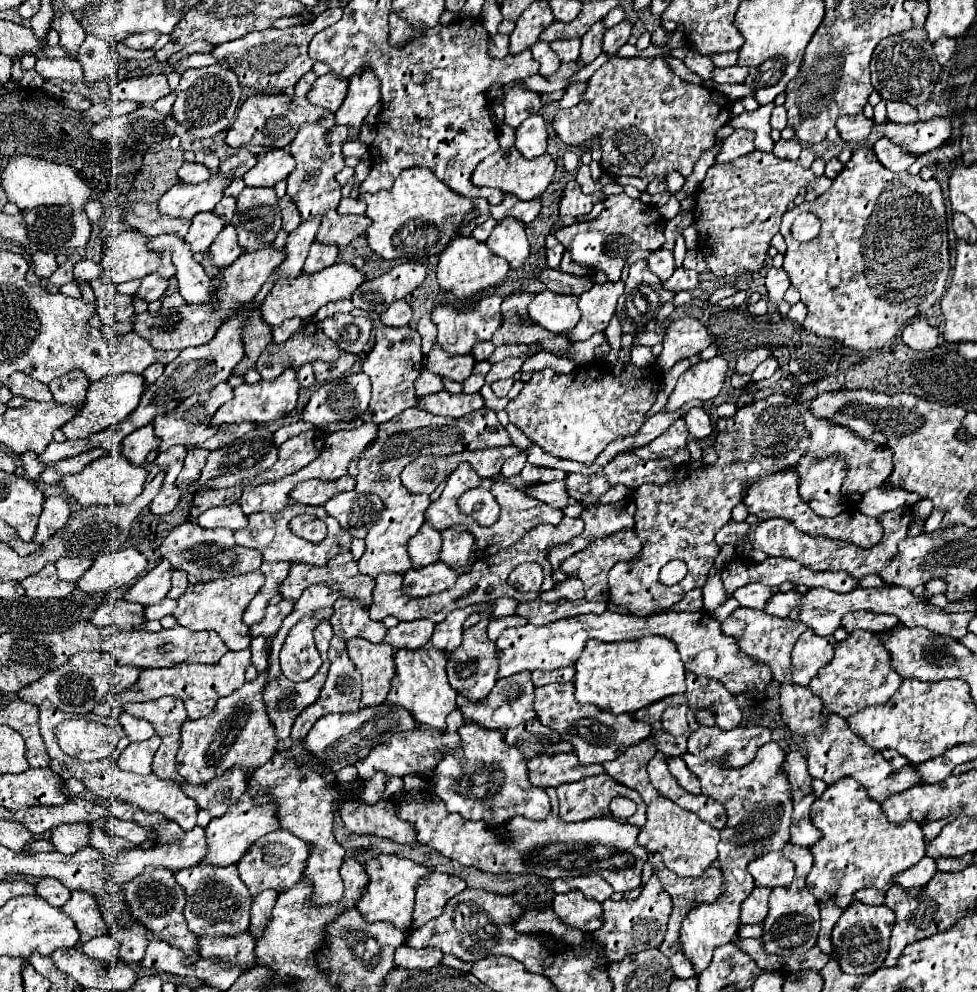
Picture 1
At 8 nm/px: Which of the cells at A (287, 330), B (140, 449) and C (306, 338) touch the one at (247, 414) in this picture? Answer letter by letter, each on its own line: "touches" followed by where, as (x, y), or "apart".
A: apart
B: apart
C: touches (278, 375)

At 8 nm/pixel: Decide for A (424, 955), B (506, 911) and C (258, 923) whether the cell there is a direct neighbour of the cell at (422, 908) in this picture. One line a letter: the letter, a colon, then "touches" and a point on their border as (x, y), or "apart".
A: apart
B: touches (442, 911)
C: apart

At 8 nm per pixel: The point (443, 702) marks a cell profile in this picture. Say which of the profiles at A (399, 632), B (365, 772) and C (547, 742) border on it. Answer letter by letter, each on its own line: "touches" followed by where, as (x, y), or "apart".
A: touches (411, 649)
B: touches (438, 729)
C: apart

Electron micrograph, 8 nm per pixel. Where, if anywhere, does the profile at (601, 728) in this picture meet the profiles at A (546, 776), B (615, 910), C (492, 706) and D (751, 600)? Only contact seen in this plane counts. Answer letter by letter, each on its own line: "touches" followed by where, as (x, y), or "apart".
A: touches (584, 763)
B: apart
C: touches (533, 702)
D: apart

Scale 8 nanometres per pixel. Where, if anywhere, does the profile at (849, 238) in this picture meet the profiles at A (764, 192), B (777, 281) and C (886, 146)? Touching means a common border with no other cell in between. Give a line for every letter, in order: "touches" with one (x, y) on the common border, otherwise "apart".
A: touches (781, 220)
B: touches (787, 275)
C: touches (884, 165)

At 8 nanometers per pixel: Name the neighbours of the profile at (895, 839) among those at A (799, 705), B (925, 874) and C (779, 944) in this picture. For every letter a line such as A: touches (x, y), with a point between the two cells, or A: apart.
A: touches (866, 794)
B: touches (907, 869)
C: touches (807, 876)

